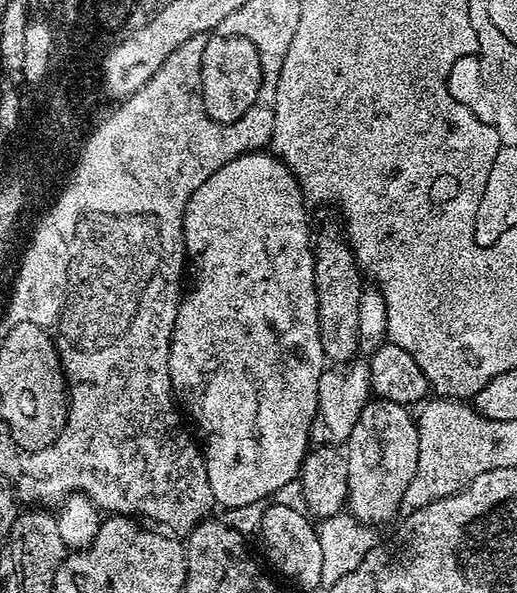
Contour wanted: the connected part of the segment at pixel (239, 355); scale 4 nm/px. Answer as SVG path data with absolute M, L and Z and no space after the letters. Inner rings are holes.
M255 151L245 153L236 159L232 159L228 163L224 163L222 167L212 175L208 175L208 179L204 179L204 183L200 183L200 187L196 187L196 191L192 191L192 195L186 204L184 211L184 219L182 220L182 238L186 244L187 254L192 258L192 269L194 265L194 282L189 282L188 288L185 290L184 296L178 303L176 311L176 323L174 324L174 334L170 340L170 354L168 355L168 367L170 368L170 382L174 388L177 400L186 404L186 409L190 412L190 417L206 432L206 445L204 444L204 456L206 458L206 470L208 471L208 487L212 487L212 495L215 502L223 510L236 507L247 506L257 501L265 502L273 493L281 491L285 485L293 486L297 482L302 471L302 460L308 452L308 442L310 441L310 428L312 427L312 419L318 414L318 388L320 387L320 375L324 372L324 366L327 364L324 355L324 347L320 347L320 323L318 322L318 308L316 307L316 283L314 282L314 250L312 248L312 233L310 237L310 225L306 222L307 202L302 195L302 189L298 185L298 181L290 173L290 169L270 151ZM278 249L282 249L282 258L277 257Z

